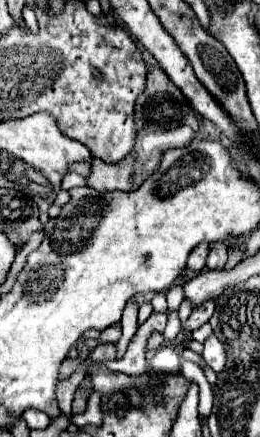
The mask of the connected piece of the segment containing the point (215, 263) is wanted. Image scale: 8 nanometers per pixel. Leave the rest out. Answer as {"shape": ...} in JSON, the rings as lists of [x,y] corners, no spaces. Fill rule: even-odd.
{"shape":[[[213,243],[209,257],[207,257],[207,267],[209,269],[223,269],[227,263],[227,243]]]}

